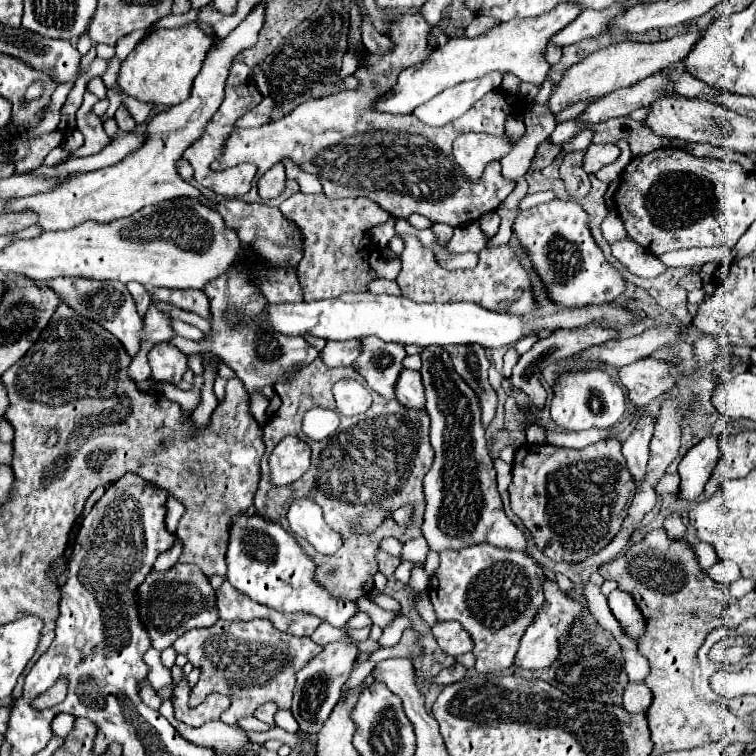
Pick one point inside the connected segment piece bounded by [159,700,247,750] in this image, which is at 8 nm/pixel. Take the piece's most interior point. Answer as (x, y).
(216, 734)

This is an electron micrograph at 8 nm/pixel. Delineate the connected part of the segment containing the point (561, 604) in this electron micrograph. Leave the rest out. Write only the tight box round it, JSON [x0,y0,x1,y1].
[515,580,587,670]

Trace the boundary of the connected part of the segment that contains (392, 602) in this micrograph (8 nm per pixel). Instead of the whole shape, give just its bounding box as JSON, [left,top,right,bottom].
[371,594,401,614]

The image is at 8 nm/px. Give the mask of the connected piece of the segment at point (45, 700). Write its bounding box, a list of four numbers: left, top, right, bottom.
[32,678,69,710]

